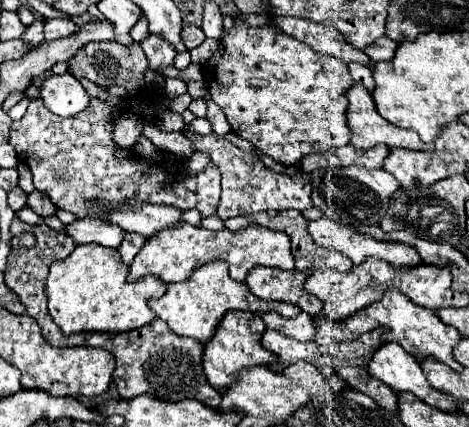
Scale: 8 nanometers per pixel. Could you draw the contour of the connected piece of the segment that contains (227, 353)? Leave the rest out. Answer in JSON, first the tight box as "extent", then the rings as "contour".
{"extent":[201,310,277,392],"contour":[[[229,310],[221,318],[221,326],[215,328],[213,338],[203,344],[203,356],[201,356],[205,378],[217,392],[225,392],[235,382],[237,372],[241,368],[249,368],[249,366],[257,366],[257,364],[267,366],[277,360],[277,356],[273,352],[269,352],[261,346],[263,330],[265,330],[265,324],[261,322],[259,314],[253,314],[253,312]]]}

